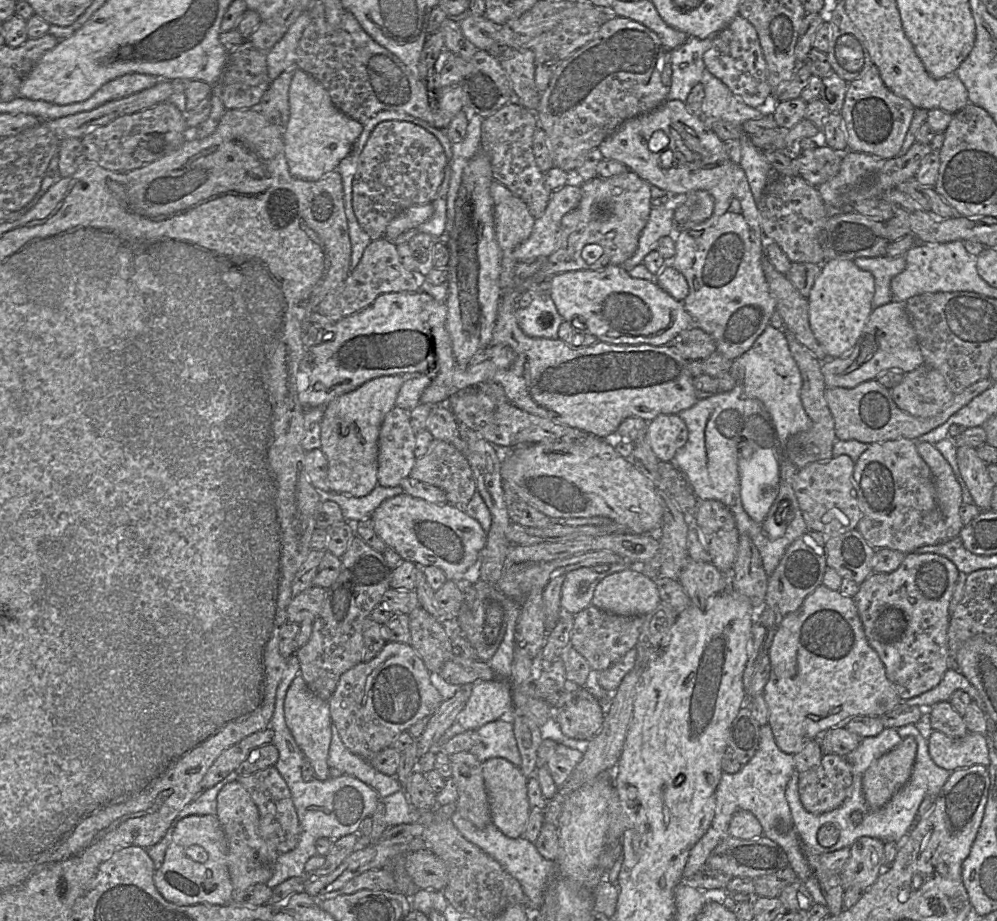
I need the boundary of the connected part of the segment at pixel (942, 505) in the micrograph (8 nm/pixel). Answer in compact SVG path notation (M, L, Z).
M920 442L917 451L929 466L935 485L936 501L946 524L945 540L948 542L959 536L964 524L960 517L963 505L962 489L949 462L934 444Z

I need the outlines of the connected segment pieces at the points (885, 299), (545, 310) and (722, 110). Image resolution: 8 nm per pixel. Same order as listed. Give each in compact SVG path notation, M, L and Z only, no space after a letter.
M904 255L897 257L861 257L854 259L855 265L870 272L874 277L875 292L872 299L872 310L893 300L891 280L906 267Z
M530 289L533 300L526 308L516 306L515 316L522 331L536 338L556 339L565 320L559 314L547 289Z
M708 69L704 70L701 82L705 90L702 111L708 120L726 121L741 127L748 120L764 117L764 106L748 106Z

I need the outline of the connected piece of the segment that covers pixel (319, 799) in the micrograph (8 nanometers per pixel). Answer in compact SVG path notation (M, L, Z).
M344 774L336 778L329 777L325 781L314 777L305 782L304 788L306 792L302 792L303 799L298 797L298 802L294 803L300 823L299 841L293 850L278 855L274 874L266 883L271 889L291 877L304 875L306 862L317 854L316 841L319 838L336 840L348 834L358 835L361 822L374 814L380 799L373 788L353 776Z

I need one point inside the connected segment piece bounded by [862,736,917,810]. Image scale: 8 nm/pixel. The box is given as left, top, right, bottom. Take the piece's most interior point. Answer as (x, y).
(885, 776)

